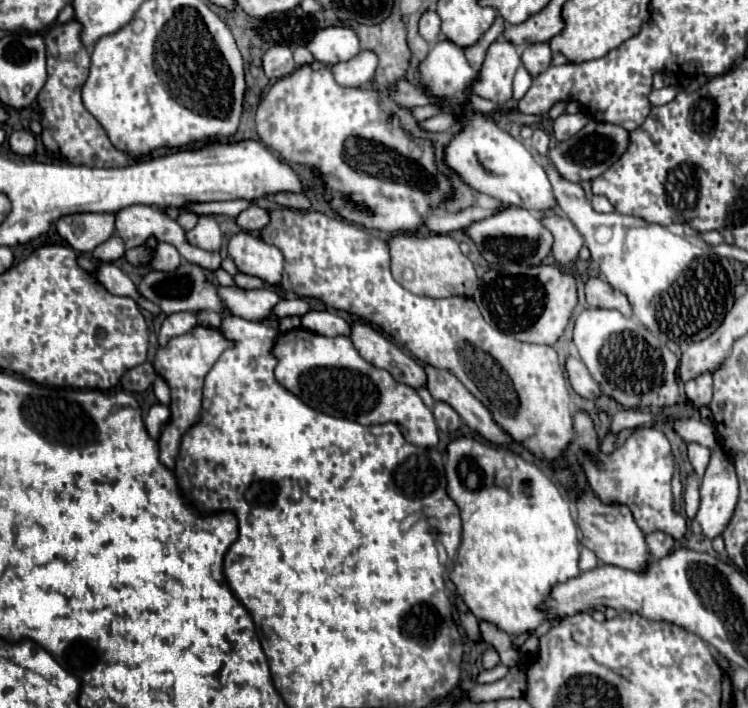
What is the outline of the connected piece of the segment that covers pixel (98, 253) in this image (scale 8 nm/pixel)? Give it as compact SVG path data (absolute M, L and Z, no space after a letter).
M112 236L110 240L106 240L104 244L100 244L96 250L94 250L94 256L100 260L100 262L114 262L118 258L122 258L126 252L126 246L122 242L120 236Z

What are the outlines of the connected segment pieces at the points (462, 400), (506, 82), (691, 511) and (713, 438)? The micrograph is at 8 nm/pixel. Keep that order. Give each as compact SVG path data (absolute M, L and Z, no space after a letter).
M424 366L424 372L426 372L426 388L434 400L442 400L442 402L450 404L462 416L462 420L472 430L480 432L486 440L496 442L496 444L512 442L510 436L506 436L496 426L496 422L492 420L492 416L484 408L484 404L480 404L480 400L476 400L450 370Z
M496 40L486 54L478 82L472 86L474 94L502 106L512 98L512 78L522 64L518 48L510 40Z
M688 476L688 484L684 488L684 512L686 512L688 520L694 520L696 512L698 512L698 504L700 504L698 478L696 476Z
M676 418L672 420L672 426L686 442L698 442L710 450L718 448L716 428L700 422L698 418Z

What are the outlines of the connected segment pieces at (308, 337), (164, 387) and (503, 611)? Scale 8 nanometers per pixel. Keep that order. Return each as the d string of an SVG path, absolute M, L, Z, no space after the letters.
M298 328L296 332L288 332L288 336L278 336L274 356L278 358L276 380L308 406L358 424L394 422L400 426L402 436L418 448L438 444L438 428L432 410L424 406L416 390L396 382L388 370L380 370L360 358L348 336L328 338Z
M160 378L154 380L154 394L160 404L170 404L170 390L168 390L168 384L164 384L164 380Z
M454 438L446 446L446 456L446 490L460 508L464 526L458 558L450 570L450 580L456 584L456 592L478 620L488 620L508 634L522 634L536 628L542 622L536 604L548 596L554 584L580 574L578 528L572 520L566 496L534 462L526 462L508 448L480 442L476 438Z

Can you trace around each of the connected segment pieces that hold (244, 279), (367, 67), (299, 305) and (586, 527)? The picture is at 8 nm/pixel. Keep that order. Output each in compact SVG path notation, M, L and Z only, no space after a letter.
M238 272L234 276L234 282L240 288L264 288L266 286L266 282L262 278L256 278L256 276L250 276L250 274L242 274L242 272Z
M360 52L360 56L354 56L348 62L340 62L332 66L332 74L340 86L354 86L364 88L378 64L378 58L374 52Z
M284 298L284 304L280 304L280 308L276 308L276 312L280 312L280 316L304 316L306 312L310 312L312 306L304 300L304 298Z
M586 492L578 498L578 526L582 530L582 544L590 548L604 564L612 564L636 574L646 572L652 562L644 532L638 528L632 512L626 506L604 504L592 492Z

